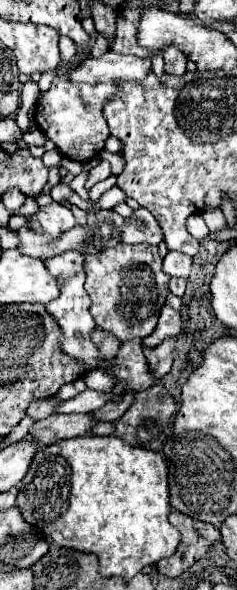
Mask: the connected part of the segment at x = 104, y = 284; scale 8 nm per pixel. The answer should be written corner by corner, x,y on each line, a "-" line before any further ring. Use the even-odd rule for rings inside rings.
117,244
97,254
85,254
85,290
91,298
91,314
97,328
115,334
121,342
145,338
157,326
159,312
169,294
169,276
161,270
161,256
151,244
-
147,268
147,270
129,270

